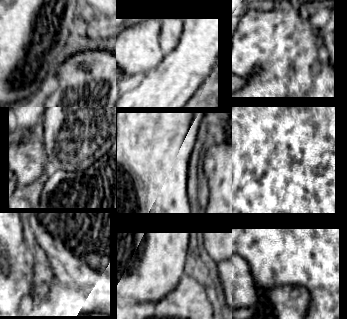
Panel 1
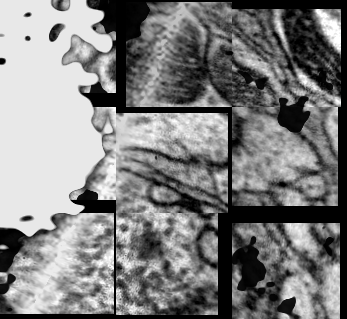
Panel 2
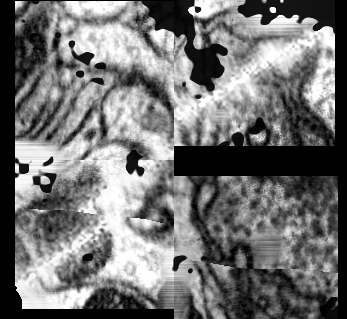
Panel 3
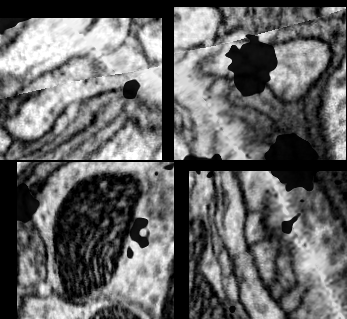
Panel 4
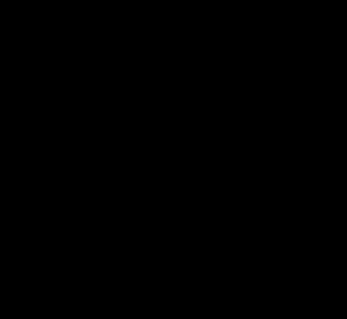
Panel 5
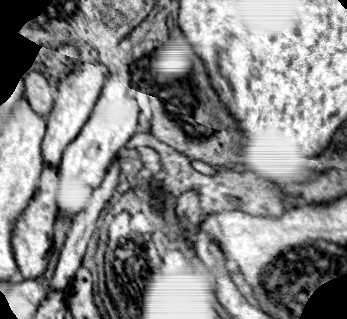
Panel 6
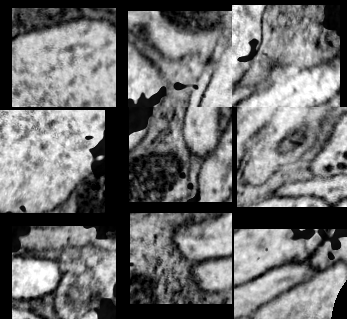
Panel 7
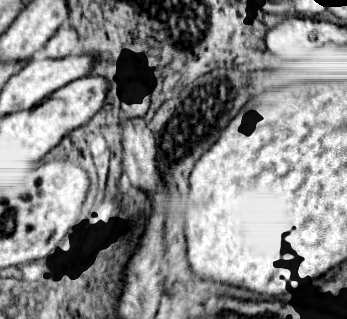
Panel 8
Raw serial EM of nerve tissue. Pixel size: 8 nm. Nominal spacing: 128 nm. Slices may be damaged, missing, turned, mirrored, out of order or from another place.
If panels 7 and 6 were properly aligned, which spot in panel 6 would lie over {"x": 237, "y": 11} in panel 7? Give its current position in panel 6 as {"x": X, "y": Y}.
{"x": 261, "y": 318}

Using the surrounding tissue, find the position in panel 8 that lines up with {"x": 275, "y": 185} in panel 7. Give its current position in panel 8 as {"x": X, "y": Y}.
{"x": 76, "y": 148}

